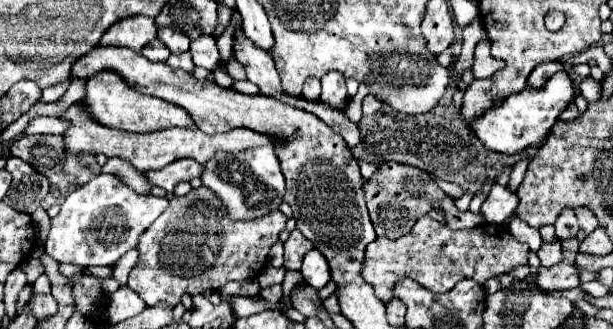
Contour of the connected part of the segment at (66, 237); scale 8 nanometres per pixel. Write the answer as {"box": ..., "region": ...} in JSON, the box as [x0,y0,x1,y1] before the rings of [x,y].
{"box":[45,174,167,266],"region":[[[99,174],[65,198],[61,210],[51,218],[45,252],[57,262],[77,266],[113,266],[127,250],[137,246],[137,238],[167,208],[167,198],[143,196],[133,192],[113,174]]]}

